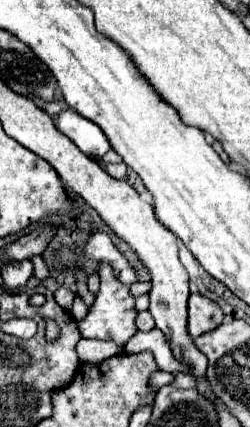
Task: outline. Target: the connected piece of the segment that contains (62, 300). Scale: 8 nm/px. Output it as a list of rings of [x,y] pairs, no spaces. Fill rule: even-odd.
[[[60,287],[60,289],[54,293],[54,299],[56,299],[56,303],[58,303],[64,311],[70,313],[70,309],[72,309],[72,299],[74,299],[74,291],[70,291],[68,287]]]

